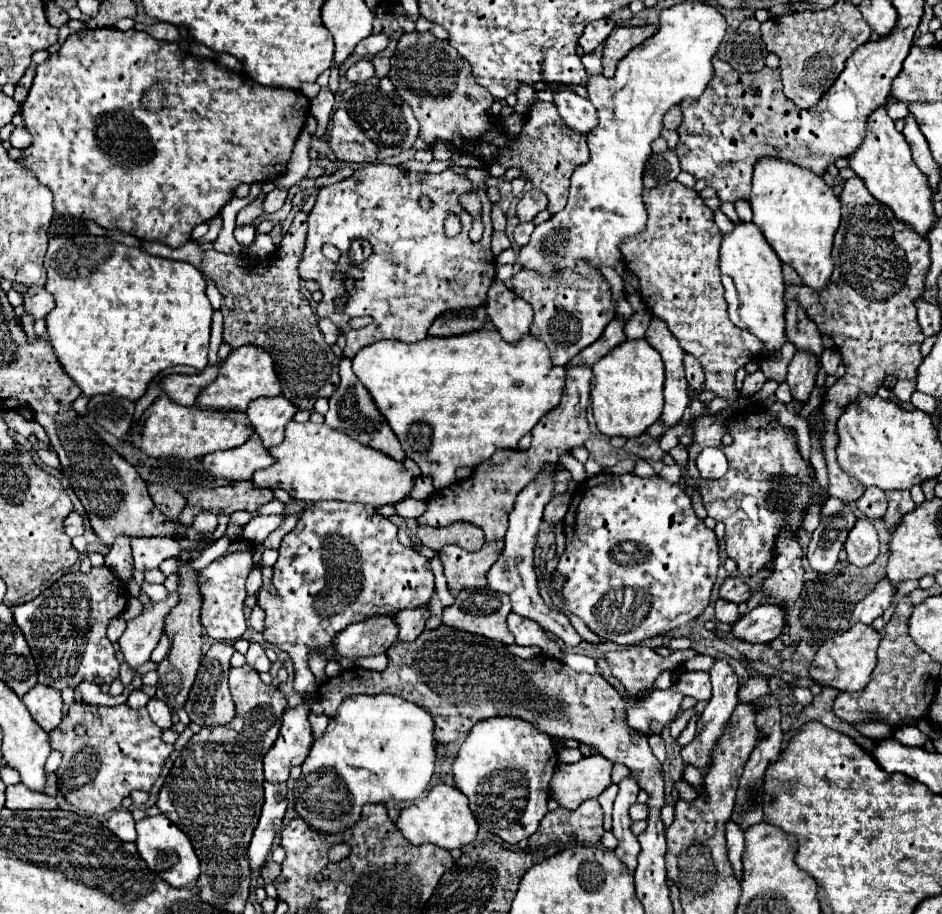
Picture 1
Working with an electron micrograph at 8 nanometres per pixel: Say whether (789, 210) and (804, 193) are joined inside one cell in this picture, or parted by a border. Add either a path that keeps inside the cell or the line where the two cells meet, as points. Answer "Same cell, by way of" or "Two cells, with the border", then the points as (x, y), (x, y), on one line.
Same cell, by way of (794, 200)

